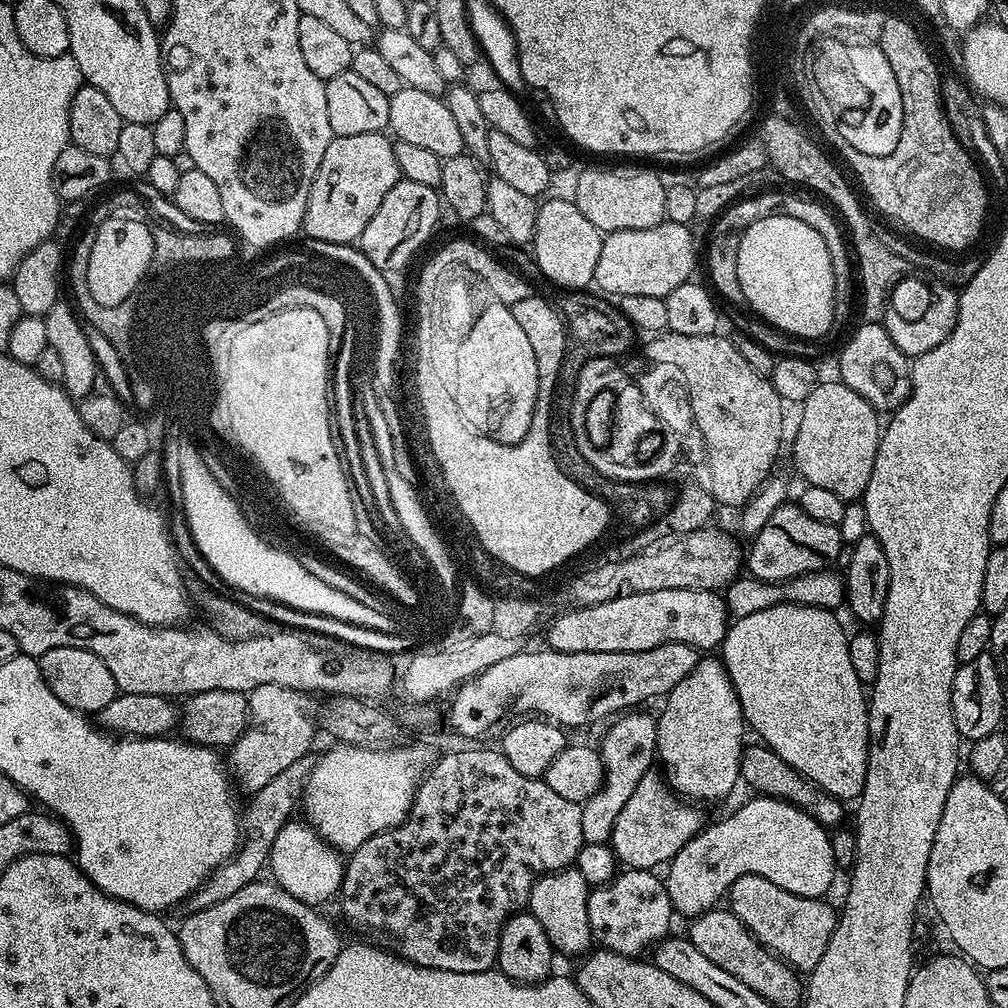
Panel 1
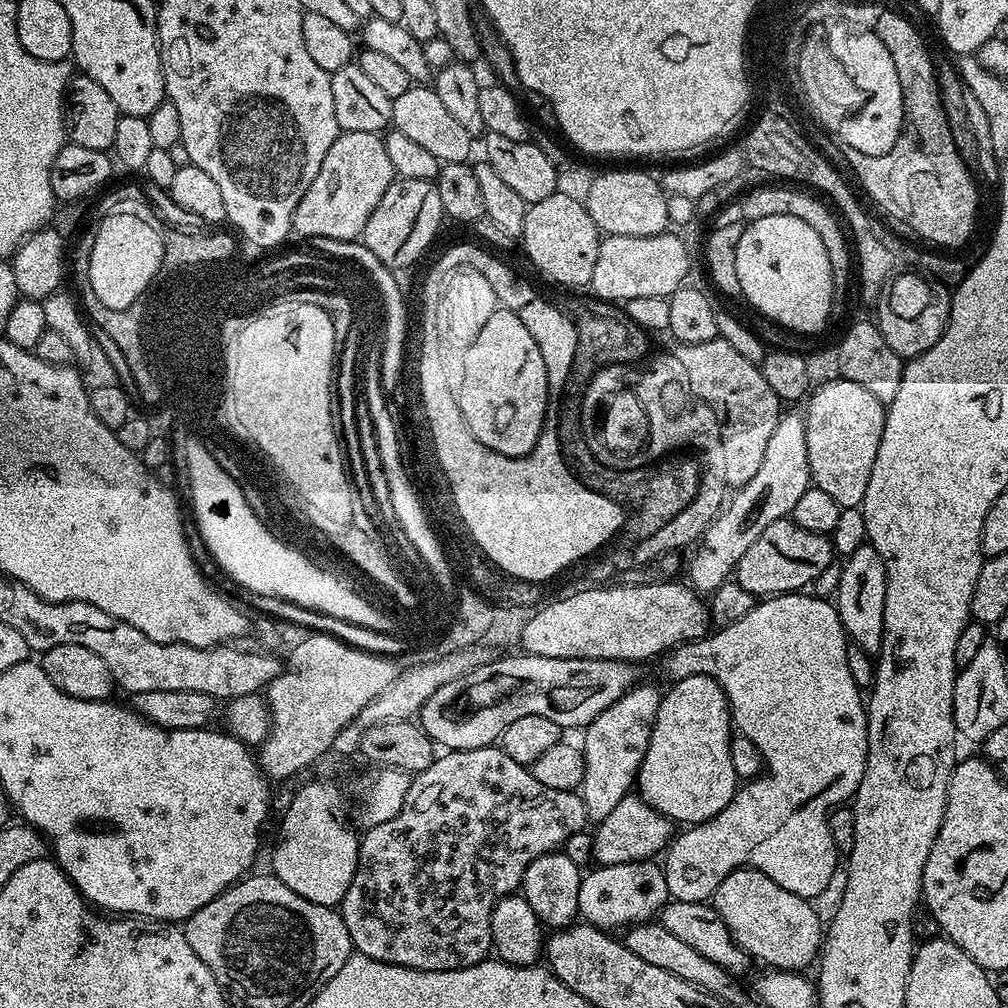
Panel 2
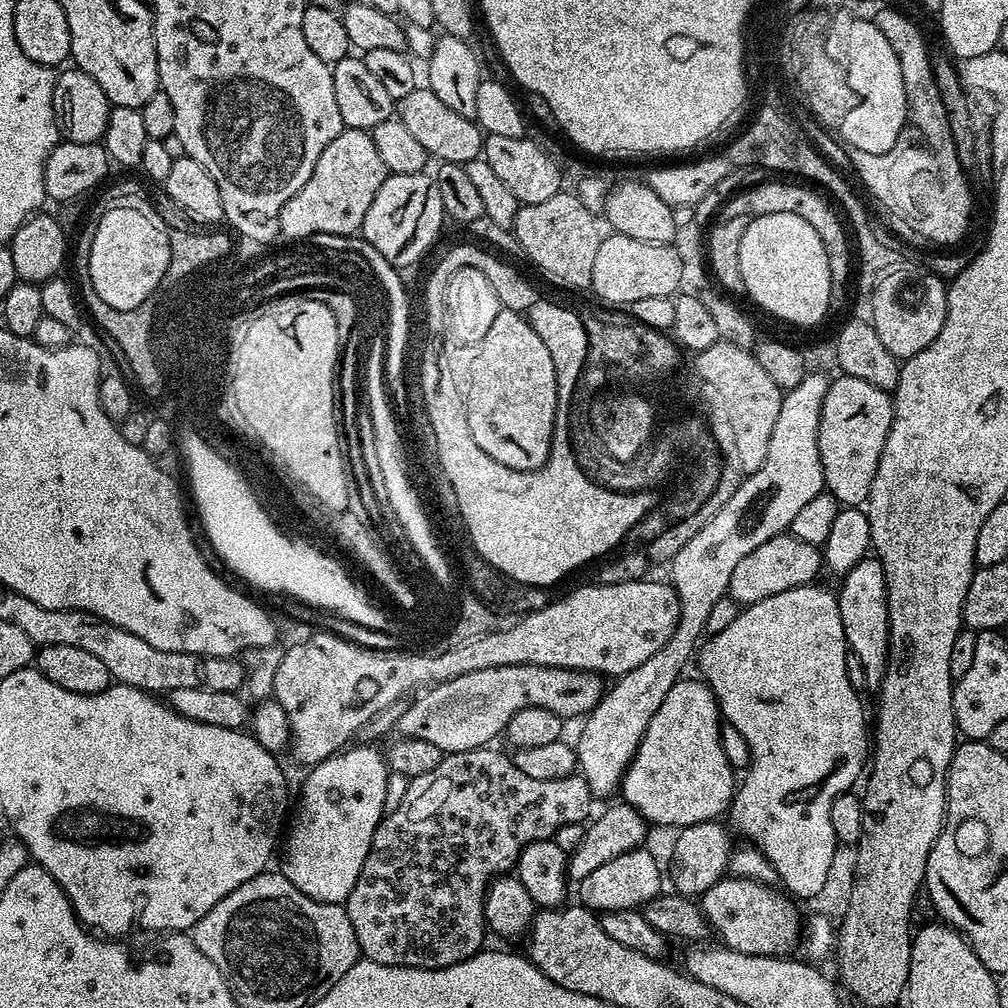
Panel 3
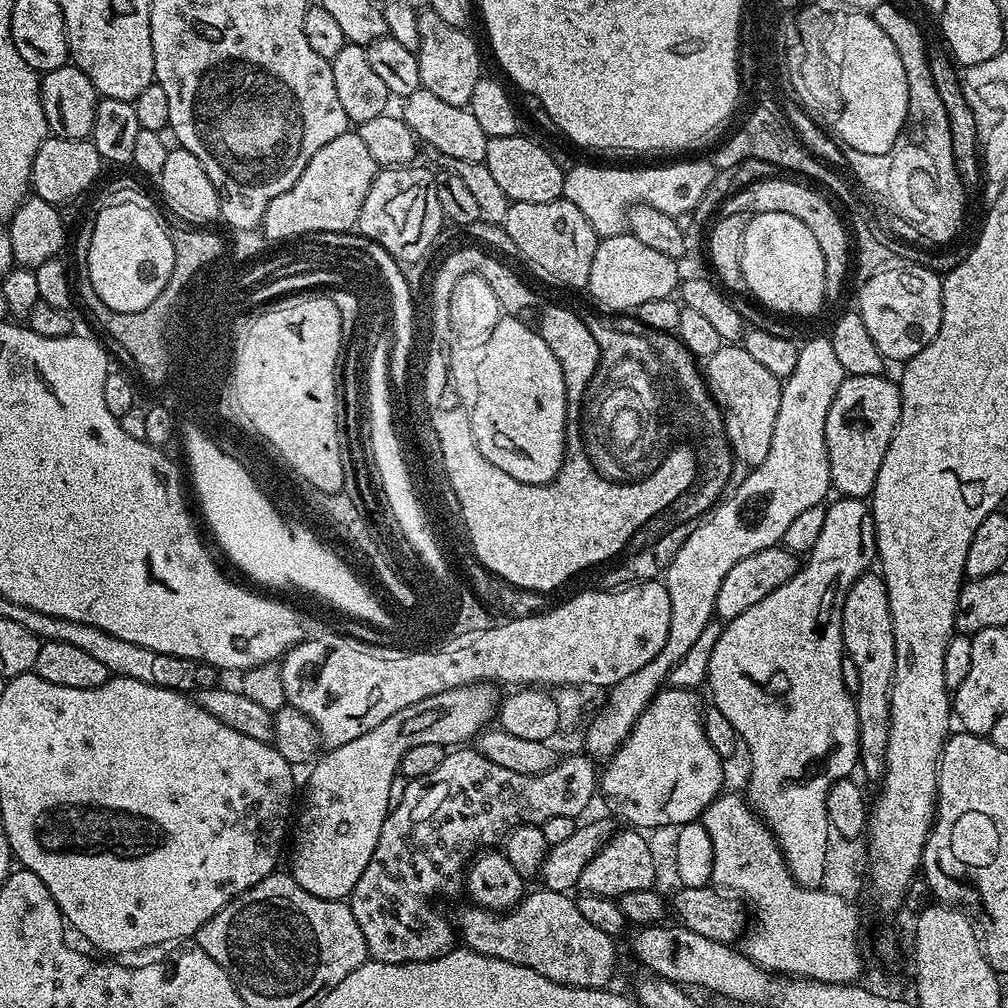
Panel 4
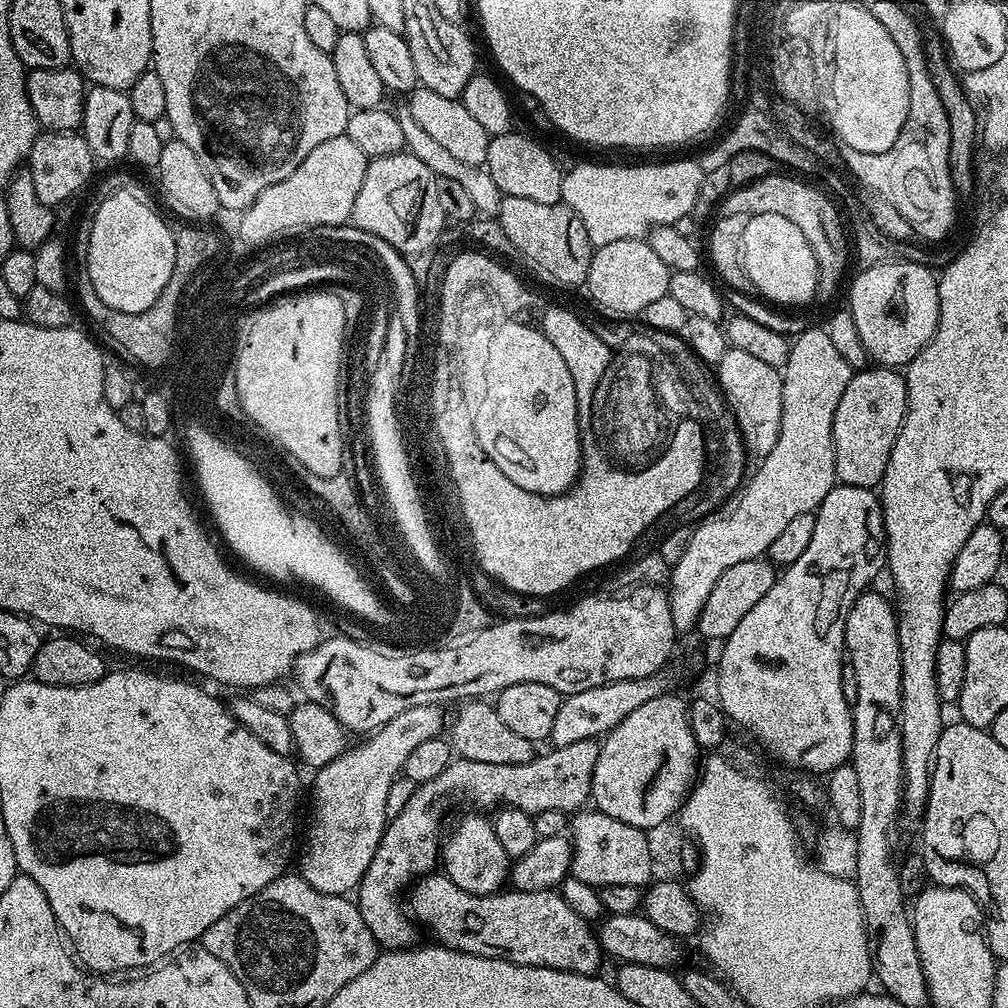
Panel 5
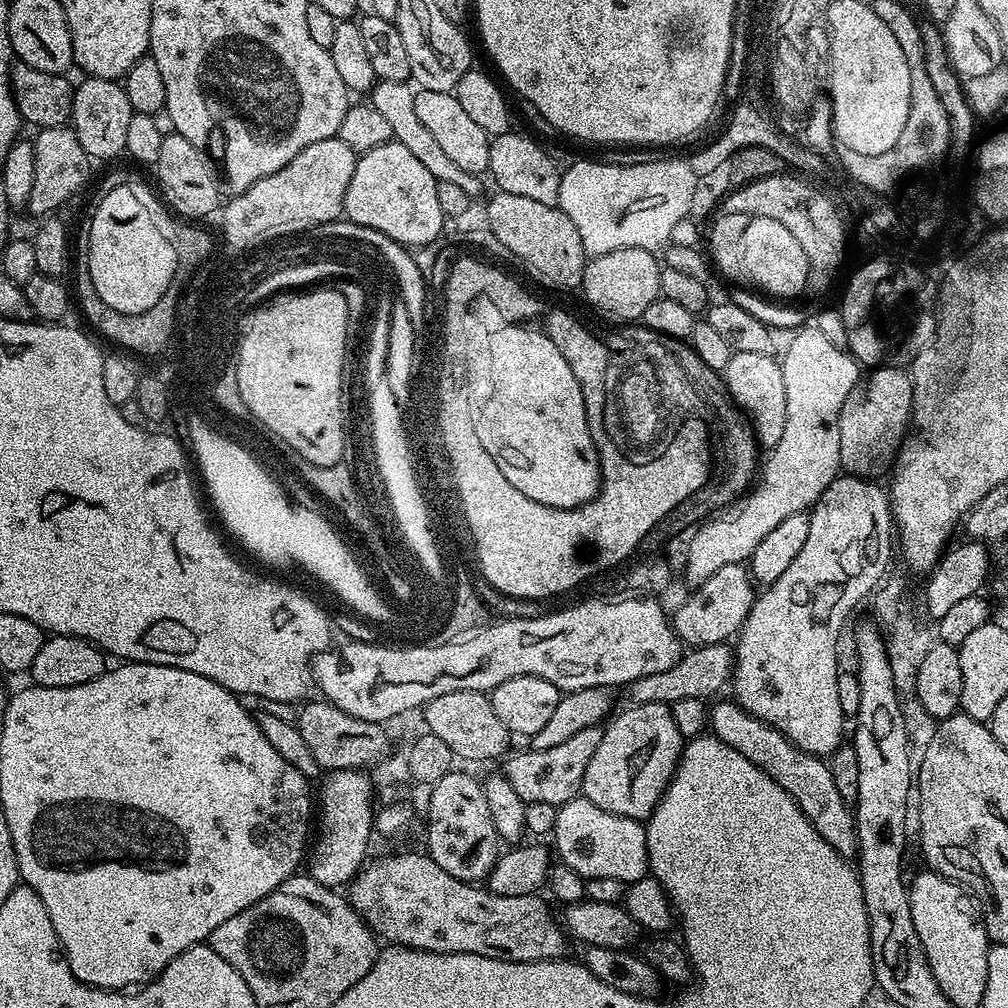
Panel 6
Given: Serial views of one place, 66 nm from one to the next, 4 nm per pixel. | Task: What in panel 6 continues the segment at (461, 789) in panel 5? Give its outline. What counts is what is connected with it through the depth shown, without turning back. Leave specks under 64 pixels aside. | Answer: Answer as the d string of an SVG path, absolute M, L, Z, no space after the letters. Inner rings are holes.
M597 726L580 730L573 737L566 738L566 742L549 749L531 749L516 753L513 751L503 761L505 764L502 774L510 782L510 786L514 786L514 790L518 790L520 797L529 804L550 802L559 806L570 802L574 797L581 795L582 778L586 772L586 765L590 762L594 750L598 750L603 733L604 728Z

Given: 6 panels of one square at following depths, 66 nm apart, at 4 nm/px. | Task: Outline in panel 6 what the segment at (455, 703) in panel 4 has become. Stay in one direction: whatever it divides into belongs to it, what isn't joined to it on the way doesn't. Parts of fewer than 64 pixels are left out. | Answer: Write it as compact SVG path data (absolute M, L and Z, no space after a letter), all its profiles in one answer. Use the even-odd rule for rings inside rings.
M343 768L337 772L328 772L323 777L324 785L321 786L320 792L318 788L318 820L320 816L320 833L315 833L314 848L316 844L316 853L312 856L312 868L310 875L317 880L322 886L343 889L356 873L364 867L369 859L368 847L374 839L374 807L372 808L372 800L374 804L374 788L372 792L372 784L367 780L363 771L354 768Z

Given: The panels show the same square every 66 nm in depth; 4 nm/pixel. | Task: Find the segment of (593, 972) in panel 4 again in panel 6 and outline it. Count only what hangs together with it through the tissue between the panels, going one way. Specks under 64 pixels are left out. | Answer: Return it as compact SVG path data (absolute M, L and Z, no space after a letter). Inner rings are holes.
M400 852L397 856L380 856L369 859L364 867L356 873L356 876L350 881L346 888L346 899L350 905L351 911L359 914L363 918L364 923L372 929L373 933L381 941L387 942L392 946L402 948L417 948L423 952L437 952L438 954L446 954L447 952L461 952L462 954L482 954L486 958L494 958L495 960L509 960L510 962L538 962L539 960L555 960L563 957L564 940L566 941L566 933L556 920L552 917L552 912L546 905L540 901L539 895L534 896L503 896L502 894L494 894L488 891L487 887L477 886L475 883L464 883L458 878L451 877L438 866L437 862L431 860L427 854L419 856L416 852Z

